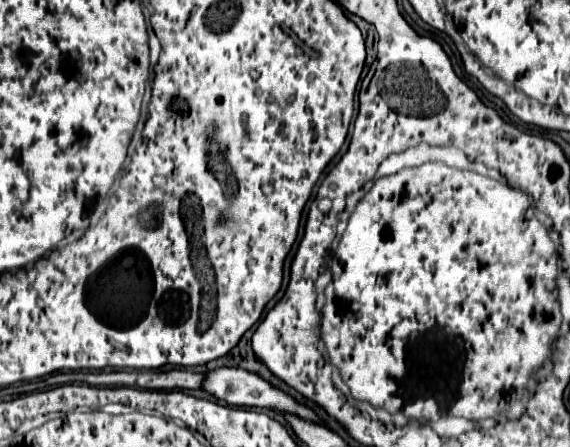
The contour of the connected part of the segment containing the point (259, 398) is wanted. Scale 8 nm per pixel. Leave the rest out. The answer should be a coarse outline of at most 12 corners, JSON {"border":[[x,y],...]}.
{"border":[[220,367],[202,389],[236,407],[276,407],[318,423],[256,373]]}

